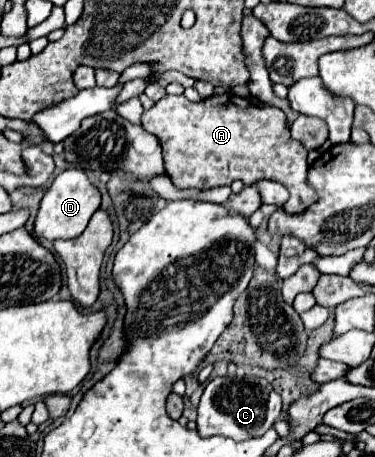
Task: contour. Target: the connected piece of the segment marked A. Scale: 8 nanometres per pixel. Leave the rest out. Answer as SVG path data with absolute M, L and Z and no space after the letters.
M233 93L213 95L191 103L185 95L167 95L143 113L143 129L155 135L163 147L165 175L177 189L207 191L241 179L253 185L259 179L283 183L291 197L283 209L303 213L319 197L307 183L307 149L295 141L285 125L285 113L275 107L257 107Z

